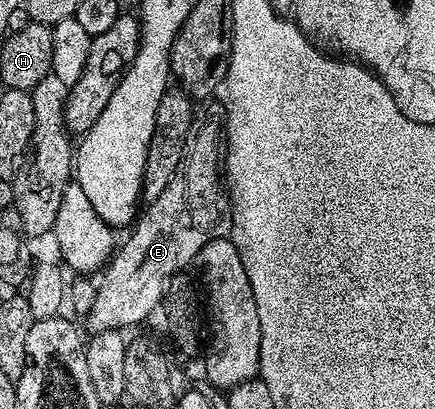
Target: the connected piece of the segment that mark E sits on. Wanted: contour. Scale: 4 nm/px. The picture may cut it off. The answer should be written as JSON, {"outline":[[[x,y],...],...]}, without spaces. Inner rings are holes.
{"outline":[[[217,110],[210,111],[209,114],[205,115],[196,115],[192,122],[192,125],[189,126],[188,138],[185,140],[185,144],[187,145],[187,152],[182,151],[181,153],[181,160],[177,164],[177,168],[173,171],[173,176],[169,180],[169,186],[166,186],[165,190],[162,191],[161,195],[157,198],[156,201],[148,203],[146,207],[142,209],[138,213],[137,219],[134,221],[133,227],[130,229],[131,237],[128,238],[127,241],[120,243],[118,247],[116,247],[112,257],[110,260],[107,261],[105,267],[102,269],[101,275],[98,277],[100,280],[97,280],[97,287],[96,287],[96,302],[95,305],[91,310],[89,310],[87,316],[85,317],[85,323],[87,323],[88,333],[94,334],[101,331],[111,331],[113,329],[118,330],[127,330],[127,327],[130,324],[139,324],[142,322],[143,319],[146,318],[147,315],[150,314],[151,311],[158,309],[160,305],[163,303],[163,295],[167,293],[167,284],[172,280],[173,277],[180,275],[184,271],[183,268],[188,264],[188,266],[194,265],[195,259],[197,258],[197,254],[201,250],[201,246],[205,246],[211,240],[218,240],[220,238],[226,237],[228,233],[231,231],[231,224],[228,220],[225,220],[227,216],[225,216],[225,212],[223,212],[223,202],[219,204],[219,202],[215,202],[215,184],[213,184],[213,174],[211,174],[211,168],[213,168],[213,162],[215,162],[215,152],[216,147],[218,147],[218,125],[219,125],[219,118],[220,115],[218,114]],[[187,182],[191,182],[191,184],[197,184],[197,196],[209,196],[209,198],[205,198],[207,200],[207,204],[205,206],[197,206],[199,210],[205,210],[205,222],[201,224],[201,230],[197,232],[193,226],[191,226],[191,216],[189,216],[189,212],[187,212],[187,202],[185,202],[185,194],[189,192],[189,186],[187,186]]]}

